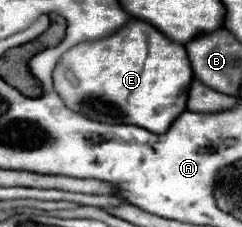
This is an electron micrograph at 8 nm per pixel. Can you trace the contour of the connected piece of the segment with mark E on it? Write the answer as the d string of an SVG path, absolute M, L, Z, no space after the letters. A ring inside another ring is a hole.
M133 18L119 32L103 40L83 42L67 50L53 72L53 80L55 80L55 90L59 92L63 102L71 110L85 114L91 120L99 120L107 124L135 124L135 126L143 126L153 134L163 134L177 120L177 116L187 108L187 96L189 96L193 72L187 60L185 46L169 40L155 26Z

